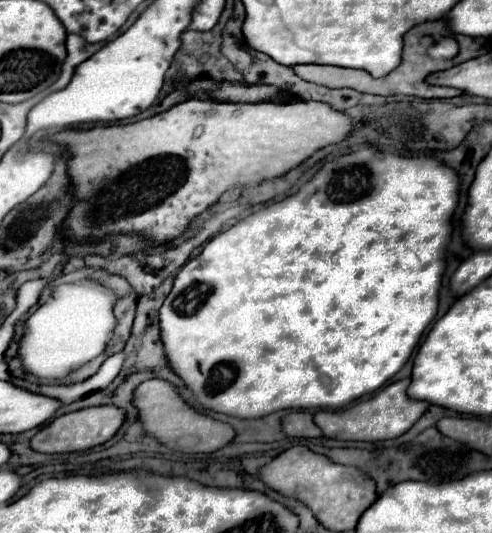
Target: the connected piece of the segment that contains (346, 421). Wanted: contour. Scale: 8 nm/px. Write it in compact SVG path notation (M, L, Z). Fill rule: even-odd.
M409 379L395 381L381 389L377 395L373 395L367 401L355 403L341 411L317 411L313 415L315 425L323 431L325 437L337 439L337 441L385 441L385 439L397 439L403 433L411 429L411 425L425 413L429 403L413 401L407 397L405 389L409 385Z

